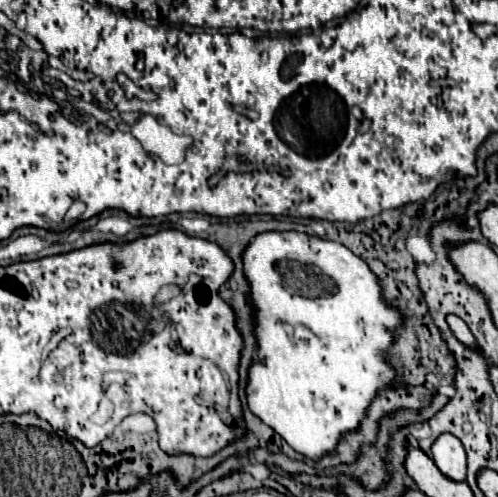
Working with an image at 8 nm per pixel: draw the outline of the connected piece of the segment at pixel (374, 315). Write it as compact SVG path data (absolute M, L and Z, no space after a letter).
M262 232L256 234L250 244L246 246L246 250L242 252L242 266L244 266L244 276L246 282L250 286L248 292L248 302L254 308L254 336L256 336L256 356L260 358L258 362L252 362L248 368L248 384L246 384L246 400L248 400L248 408L254 416L258 416L264 424L268 424L276 434L280 434L296 452L318 460L324 454L332 452L340 432L344 430L354 430L362 416L364 410L368 408L368 404L372 402L374 394L388 386L396 376L392 372L392 366L386 364L384 360L384 352L388 350L388 346L394 342L394 330L400 324L400 316L394 308L390 308L382 294L380 294L380 284L374 278L374 274L370 272L370 268L366 266L366 262L358 256L354 256L346 246L338 244L338 242L330 242L330 240L322 240L318 236L308 236L302 232Z

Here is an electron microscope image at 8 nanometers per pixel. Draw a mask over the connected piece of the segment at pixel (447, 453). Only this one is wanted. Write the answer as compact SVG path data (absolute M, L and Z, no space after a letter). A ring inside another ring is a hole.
M440 434L430 448L434 464L452 480L466 480L466 452L454 434Z

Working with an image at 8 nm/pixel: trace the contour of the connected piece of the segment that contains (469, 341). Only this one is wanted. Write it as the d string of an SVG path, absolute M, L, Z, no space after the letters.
M448 314L448 316L446 316L446 322L448 322L452 334L454 334L464 346L470 346L470 350L478 350L478 354L482 354L482 348L478 346L478 342L474 342L474 334L472 334L470 328L466 326L466 322L462 322L462 318L458 318L456 314Z

